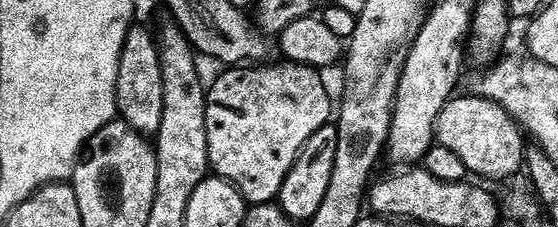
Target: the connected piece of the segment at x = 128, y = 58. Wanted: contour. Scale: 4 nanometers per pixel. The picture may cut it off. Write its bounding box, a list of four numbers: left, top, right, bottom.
[116,22,162,134]

